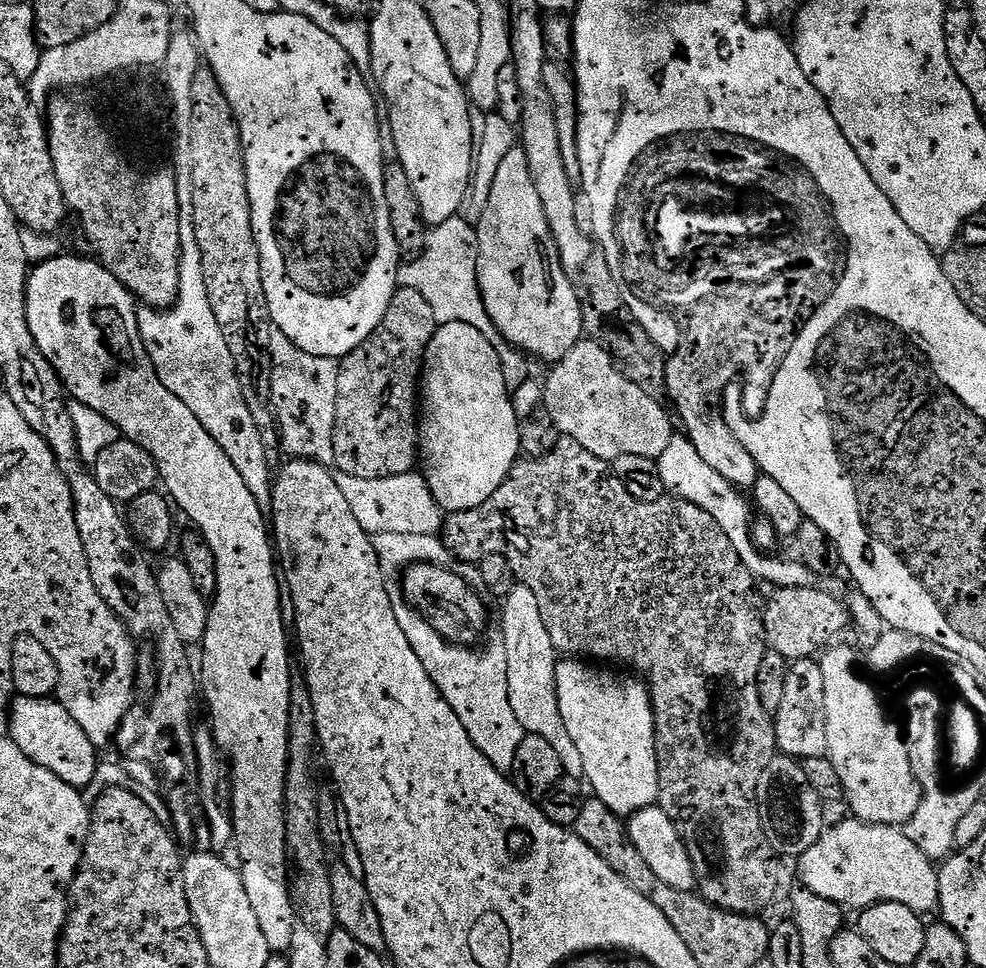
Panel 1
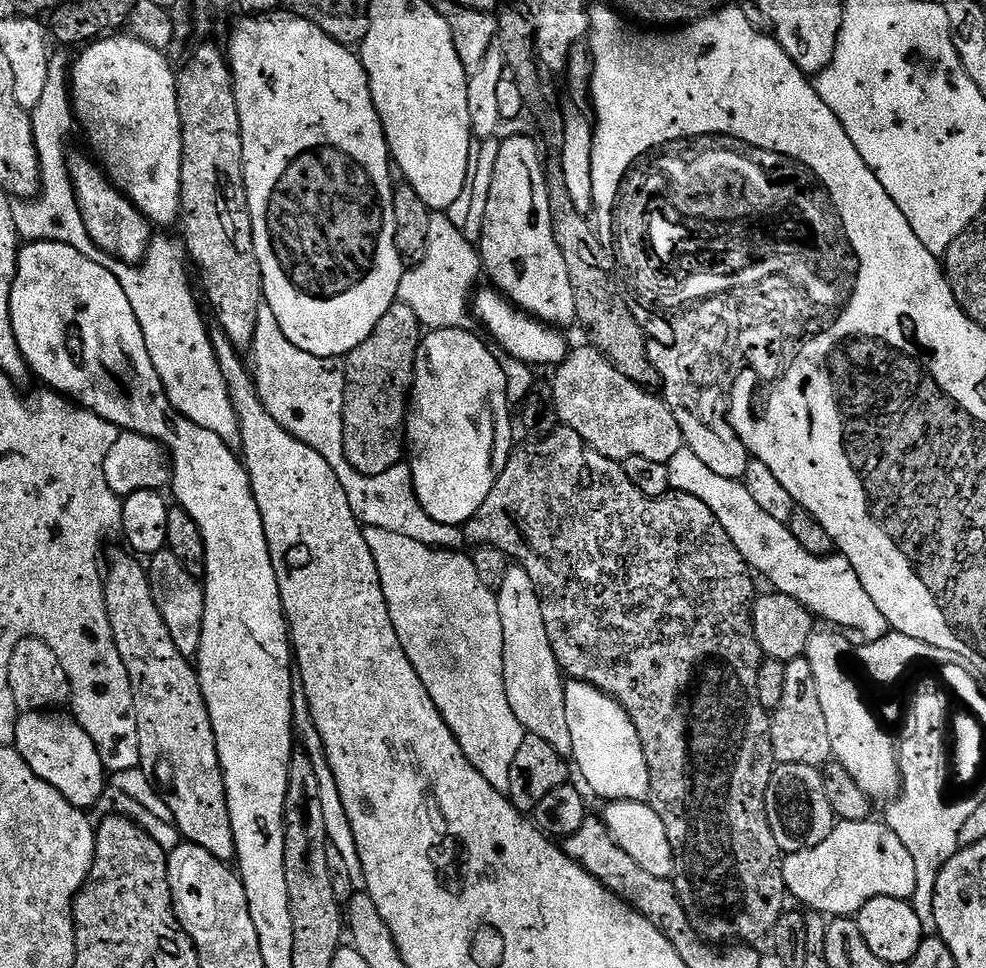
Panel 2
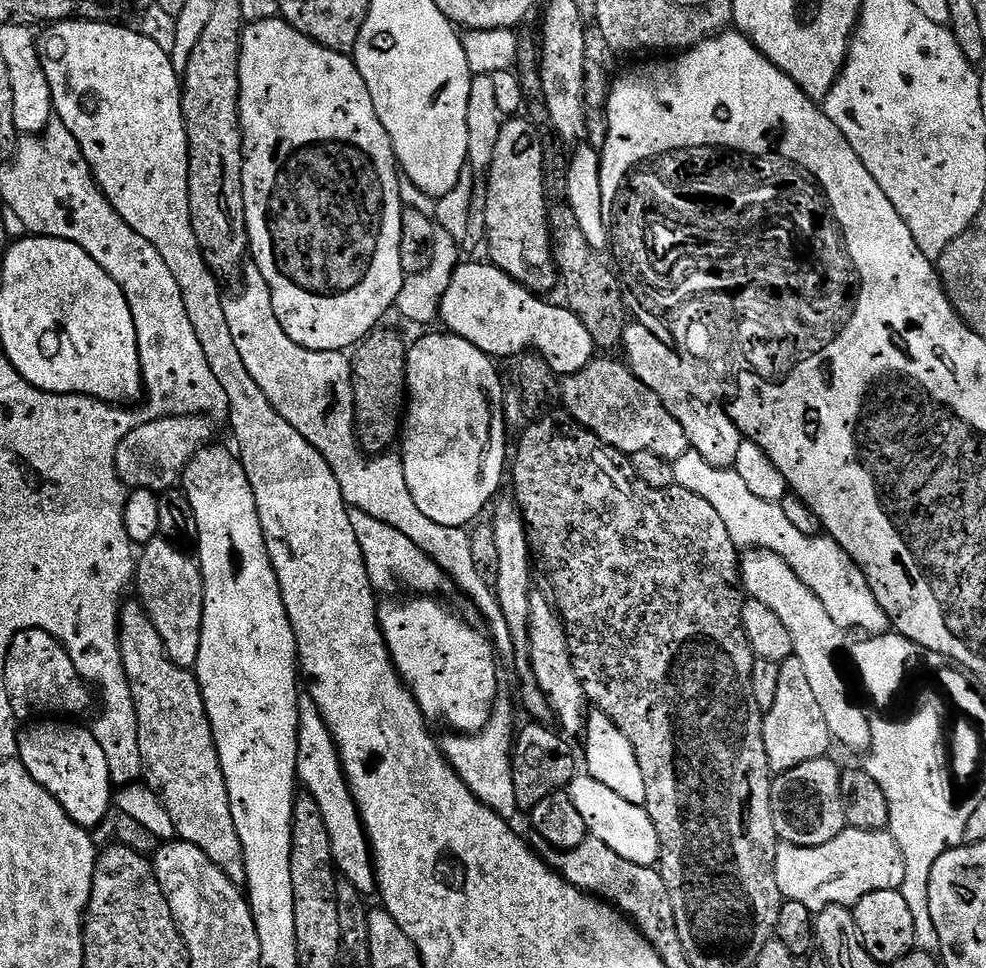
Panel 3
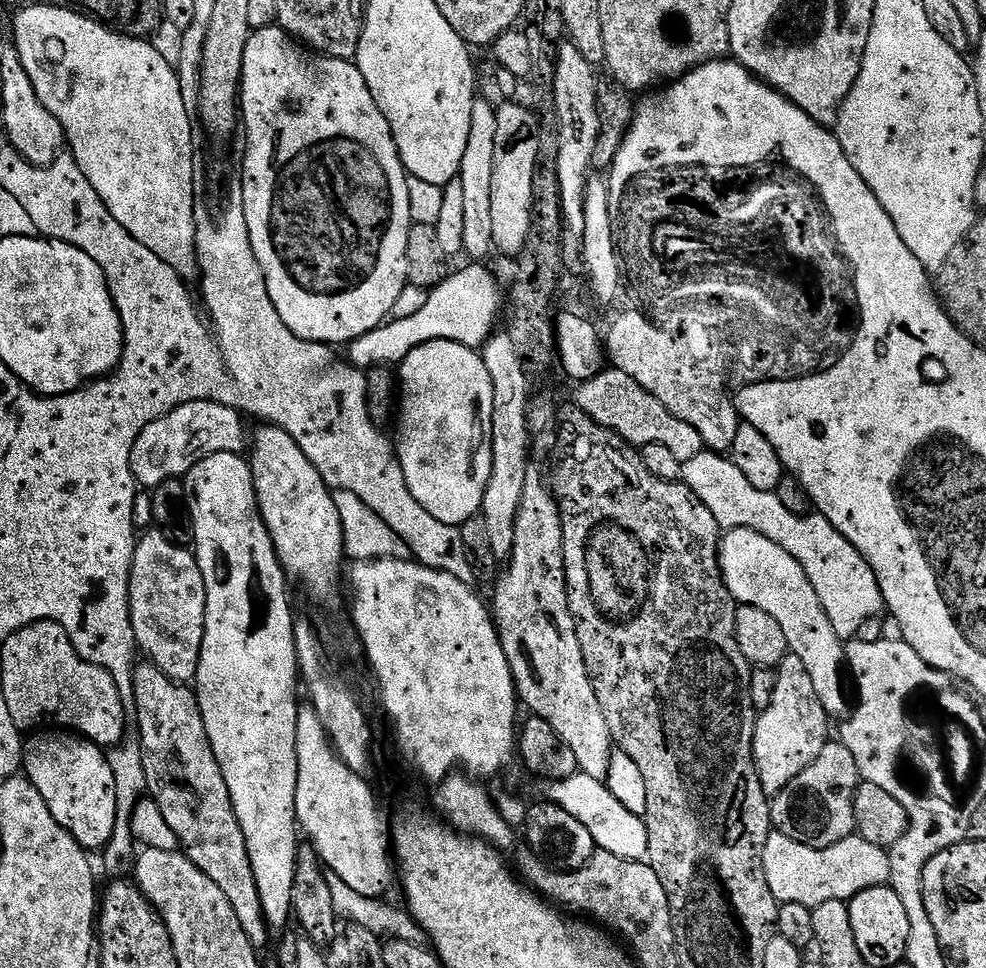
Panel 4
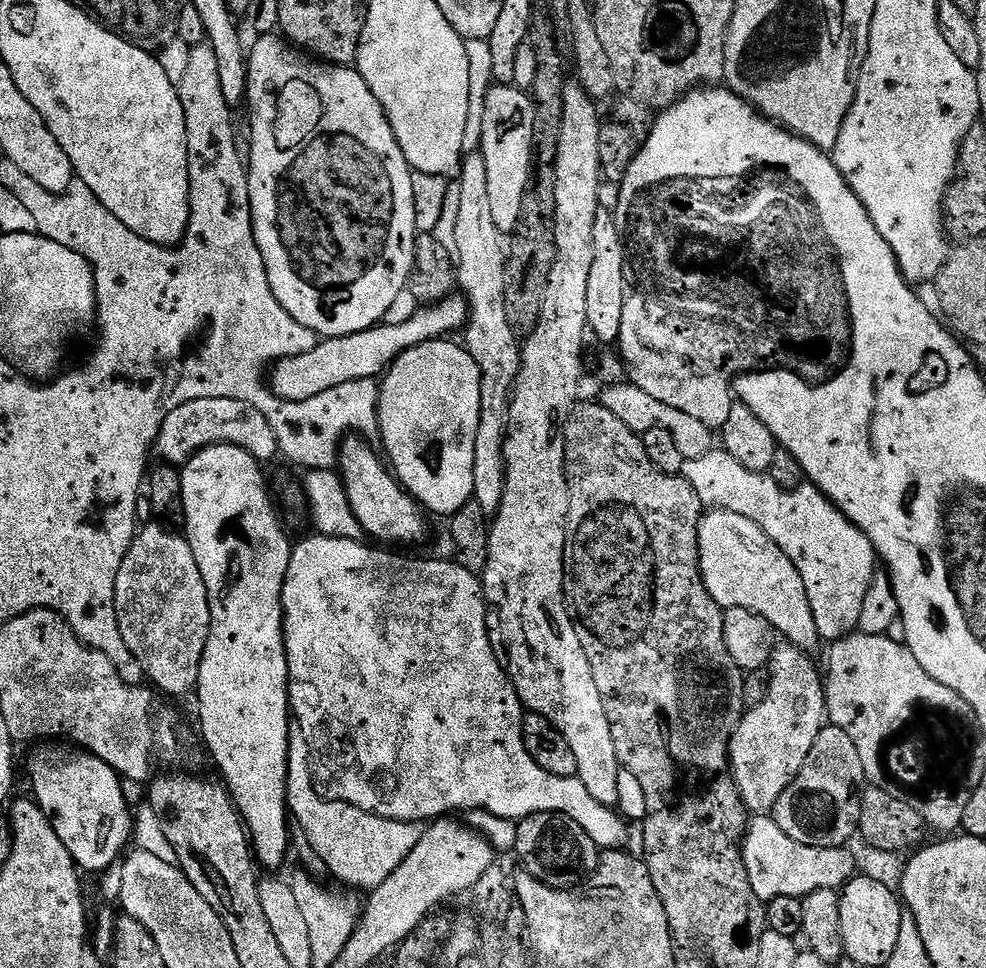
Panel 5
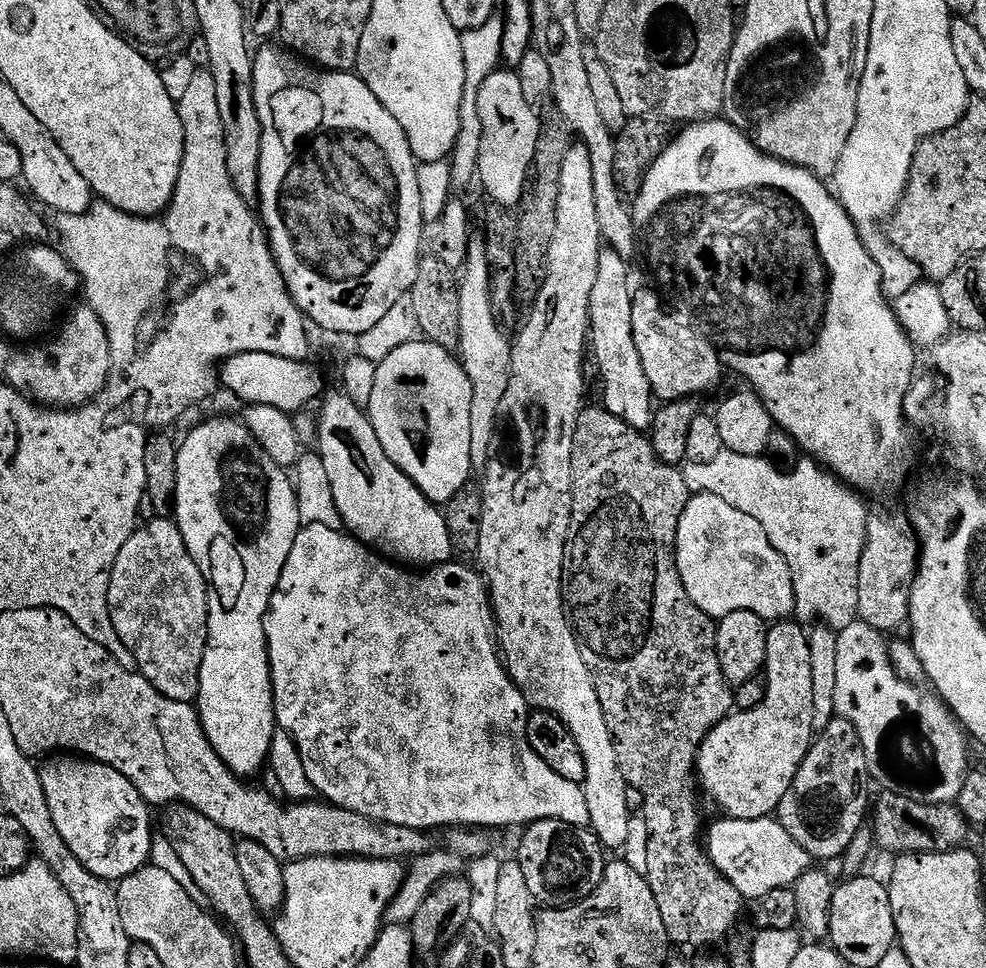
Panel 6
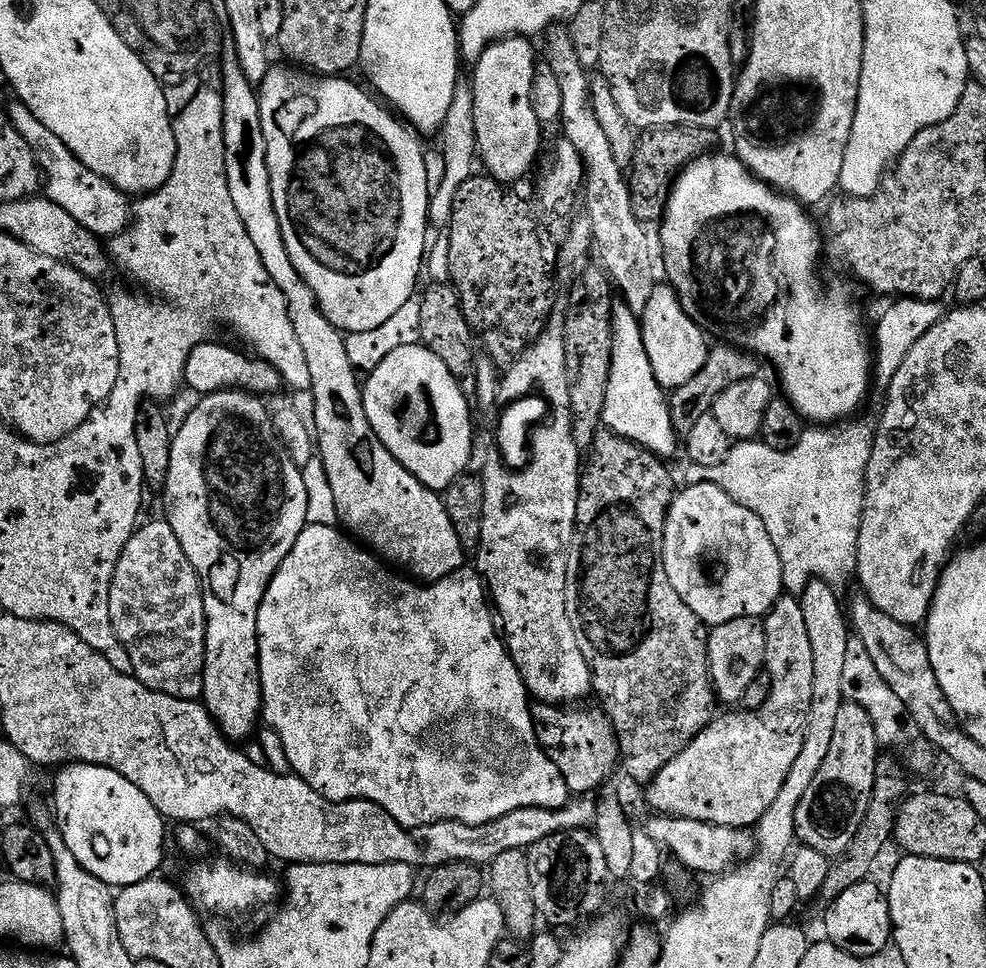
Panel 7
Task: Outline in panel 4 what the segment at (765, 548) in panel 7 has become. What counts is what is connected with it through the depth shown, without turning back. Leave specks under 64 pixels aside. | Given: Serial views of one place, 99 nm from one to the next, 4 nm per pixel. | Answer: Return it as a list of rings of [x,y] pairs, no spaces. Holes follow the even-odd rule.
[[[729,528],[723,533],[720,542],[720,571],[724,577],[724,584],[737,605],[758,606],[758,610],[766,610],[766,614],[770,614],[774,622],[782,626],[782,634],[786,634],[789,653],[802,658],[802,666],[806,666],[806,674],[810,674],[810,682],[814,682],[814,694],[818,694],[829,717],[836,718],[839,712],[847,713],[849,708],[844,701],[844,684],[840,681],[840,668],[842,672],[846,664],[846,648],[841,636],[834,630],[822,602],[818,602],[818,594],[814,594],[814,586],[810,586],[810,578],[806,570],[802,570],[799,562],[790,554],[786,554],[786,550],[778,546],[778,542],[770,542],[770,538],[754,530]]]

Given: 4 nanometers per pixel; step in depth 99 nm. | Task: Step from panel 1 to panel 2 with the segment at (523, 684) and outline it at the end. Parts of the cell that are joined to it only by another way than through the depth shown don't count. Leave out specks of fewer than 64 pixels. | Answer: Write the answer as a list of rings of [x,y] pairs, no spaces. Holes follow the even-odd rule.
[[[509,566],[506,578],[502,578],[502,586],[496,592],[498,614],[502,614],[502,638],[504,639],[504,681],[506,682],[506,698],[510,698],[510,710],[514,710],[514,718],[522,722],[525,733],[542,738],[542,742],[550,742],[554,750],[565,758],[571,757],[570,726],[566,722],[566,698],[564,697],[565,677],[562,675],[560,663],[554,658],[554,650],[550,646],[550,638],[546,634],[546,622],[542,618],[542,606],[536,593],[530,574],[519,566]]]

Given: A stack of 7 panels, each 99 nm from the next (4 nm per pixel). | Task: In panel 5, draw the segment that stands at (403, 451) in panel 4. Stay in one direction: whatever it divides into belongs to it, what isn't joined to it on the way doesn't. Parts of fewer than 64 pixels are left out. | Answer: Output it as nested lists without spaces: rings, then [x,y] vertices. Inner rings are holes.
[[[437,338],[406,350],[384,372],[380,384],[379,439],[384,439],[386,460],[401,485],[416,498],[421,508],[436,516],[450,518],[468,501],[474,490],[474,442],[478,439],[482,410],[482,382],[478,362],[459,343]]]

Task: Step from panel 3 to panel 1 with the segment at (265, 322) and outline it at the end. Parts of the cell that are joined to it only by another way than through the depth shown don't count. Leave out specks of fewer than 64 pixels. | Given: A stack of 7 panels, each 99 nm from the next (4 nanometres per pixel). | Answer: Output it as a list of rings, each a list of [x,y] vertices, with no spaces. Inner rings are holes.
[[[269,327],[272,356],[272,407],[276,410],[276,423],[280,429],[280,442],[289,457],[313,460],[325,468],[336,468],[334,458],[334,422],[338,398],[340,365],[330,358],[306,354],[282,330]],[[413,470],[395,476],[369,482],[366,478],[354,478],[342,471],[335,473],[342,494],[346,494],[346,502],[350,502],[350,510],[354,510],[354,518],[358,518],[358,526],[372,536],[378,534],[430,534],[437,535],[443,529],[446,519],[444,509],[434,502],[434,494],[430,494],[428,483],[419,471]]]

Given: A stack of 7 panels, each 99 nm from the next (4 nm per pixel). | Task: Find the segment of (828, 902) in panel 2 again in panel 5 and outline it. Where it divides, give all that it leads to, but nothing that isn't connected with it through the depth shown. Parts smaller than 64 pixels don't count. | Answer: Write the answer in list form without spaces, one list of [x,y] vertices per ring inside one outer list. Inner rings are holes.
[[[768,814],[757,815],[749,823],[742,841],[742,851],[750,886],[756,897],[765,902],[776,896],[803,898],[814,890],[823,888],[840,890],[854,875],[852,856],[847,847],[802,846],[802,842],[794,842],[794,838],[785,834]]]

